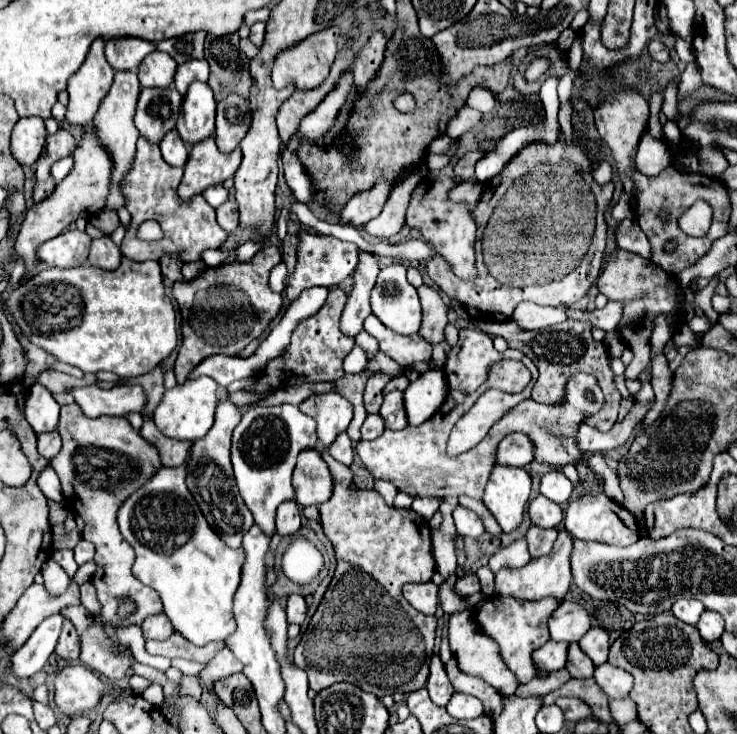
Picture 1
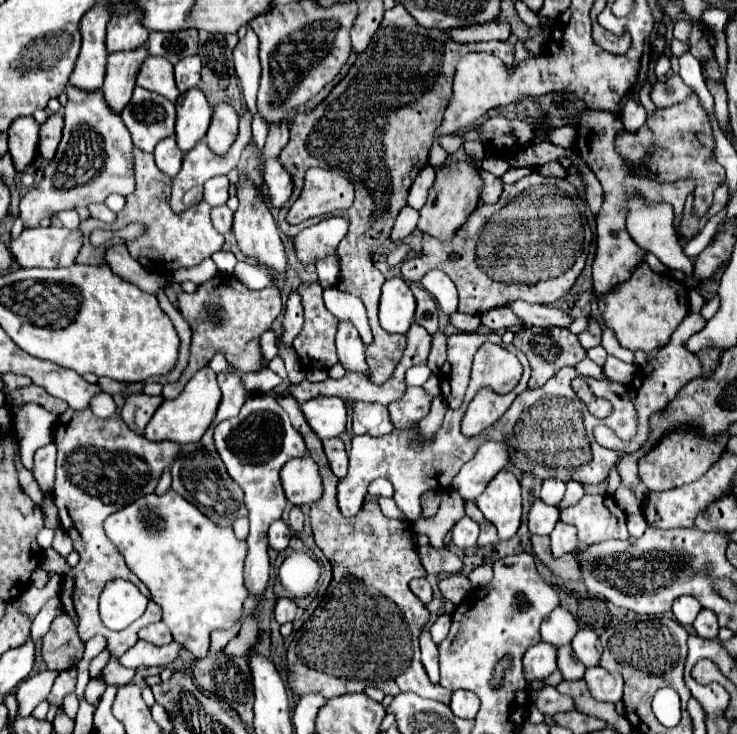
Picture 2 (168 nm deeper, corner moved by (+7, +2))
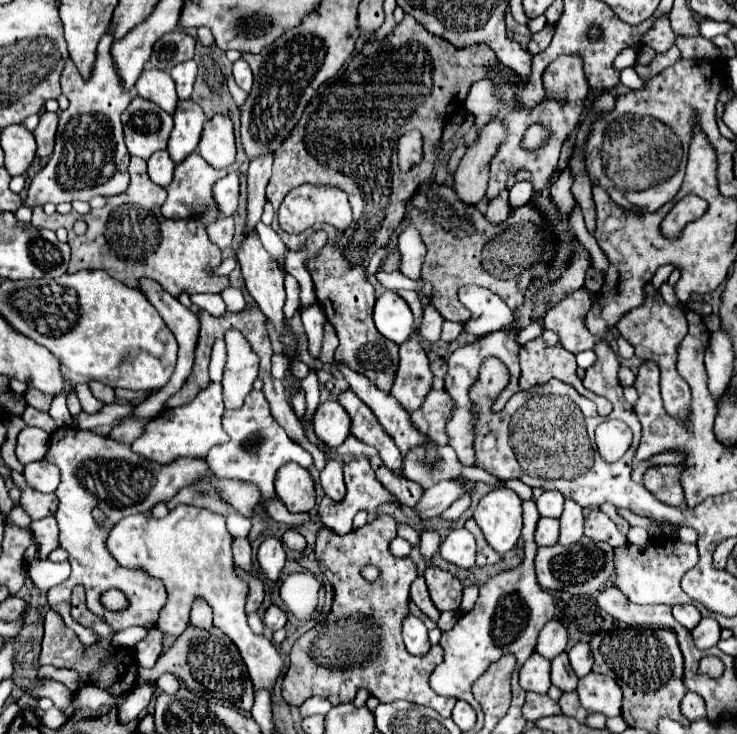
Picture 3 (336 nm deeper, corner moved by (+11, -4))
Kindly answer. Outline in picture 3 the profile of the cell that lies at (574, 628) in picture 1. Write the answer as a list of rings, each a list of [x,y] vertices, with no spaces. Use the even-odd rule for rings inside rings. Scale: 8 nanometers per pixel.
[[[551,621],[545,629],[541,629],[537,639],[537,653],[545,659],[555,659],[567,647],[567,629],[559,621]]]

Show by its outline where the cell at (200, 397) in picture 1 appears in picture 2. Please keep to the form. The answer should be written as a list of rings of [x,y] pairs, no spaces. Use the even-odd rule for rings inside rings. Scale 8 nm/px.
[[[209,367],[199,369],[189,379],[189,383],[185,385],[185,389],[181,391],[179,397],[165,399],[159,405],[159,409],[153,413],[151,421],[145,427],[145,437],[149,441],[175,441],[181,445],[183,443],[197,443],[203,437],[203,433],[207,431],[207,427],[211,425],[215,411],[217,411],[217,405],[219,405],[219,399],[221,399],[221,391],[219,391],[213,369],[209,369]]]

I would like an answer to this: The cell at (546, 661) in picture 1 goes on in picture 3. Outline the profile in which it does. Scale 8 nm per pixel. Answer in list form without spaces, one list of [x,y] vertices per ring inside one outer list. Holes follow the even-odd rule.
[[[533,653],[527,663],[521,667],[519,671],[519,685],[525,691],[533,691],[533,693],[547,693],[547,689],[551,687],[551,679],[549,679],[549,667],[551,661]]]

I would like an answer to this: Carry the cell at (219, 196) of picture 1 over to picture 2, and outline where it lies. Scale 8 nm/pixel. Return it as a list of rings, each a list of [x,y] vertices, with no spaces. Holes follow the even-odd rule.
[[[213,177],[205,183],[205,193],[203,193],[203,201],[207,201],[211,207],[217,205],[225,205],[229,199],[229,181],[227,177]]]

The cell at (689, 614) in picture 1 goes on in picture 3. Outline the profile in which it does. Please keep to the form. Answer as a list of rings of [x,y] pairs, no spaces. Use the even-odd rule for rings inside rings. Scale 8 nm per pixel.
[[[675,605],[673,617],[687,629],[693,629],[701,621],[701,613],[697,611],[695,605]]]

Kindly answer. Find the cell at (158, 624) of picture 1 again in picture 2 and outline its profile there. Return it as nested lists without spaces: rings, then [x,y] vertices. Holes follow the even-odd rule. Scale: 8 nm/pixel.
[[[153,623],[153,625],[147,625],[139,631],[139,639],[143,641],[149,641],[149,643],[155,643],[155,645],[165,645],[169,643],[173,637],[169,633],[169,629],[163,625],[163,623]]]

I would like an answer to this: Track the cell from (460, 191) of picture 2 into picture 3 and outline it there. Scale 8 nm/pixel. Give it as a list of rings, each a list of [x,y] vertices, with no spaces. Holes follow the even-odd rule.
[[[491,119],[473,145],[467,147],[457,173],[453,175],[453,189],[465,203],[477,203],[485,197],[489,181],[489,163],[501,143],[507,139],[507,127],[501,119]]]

